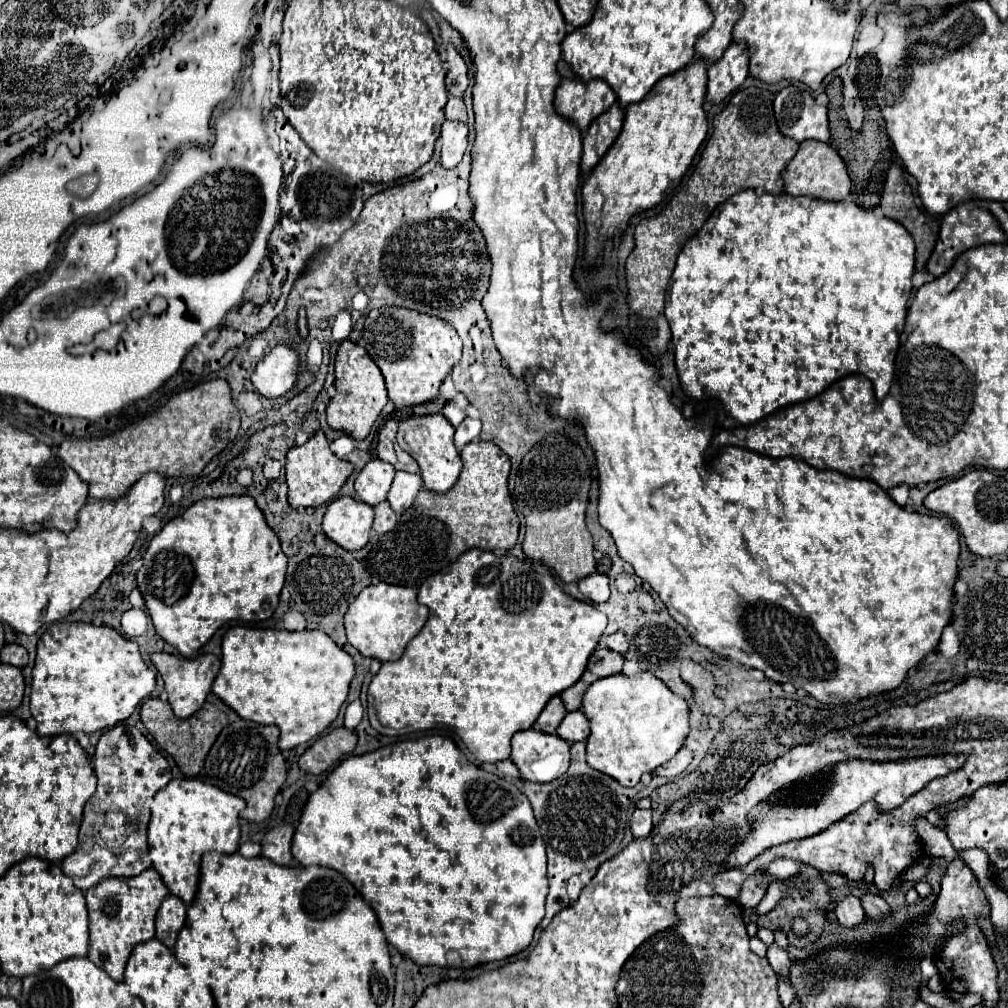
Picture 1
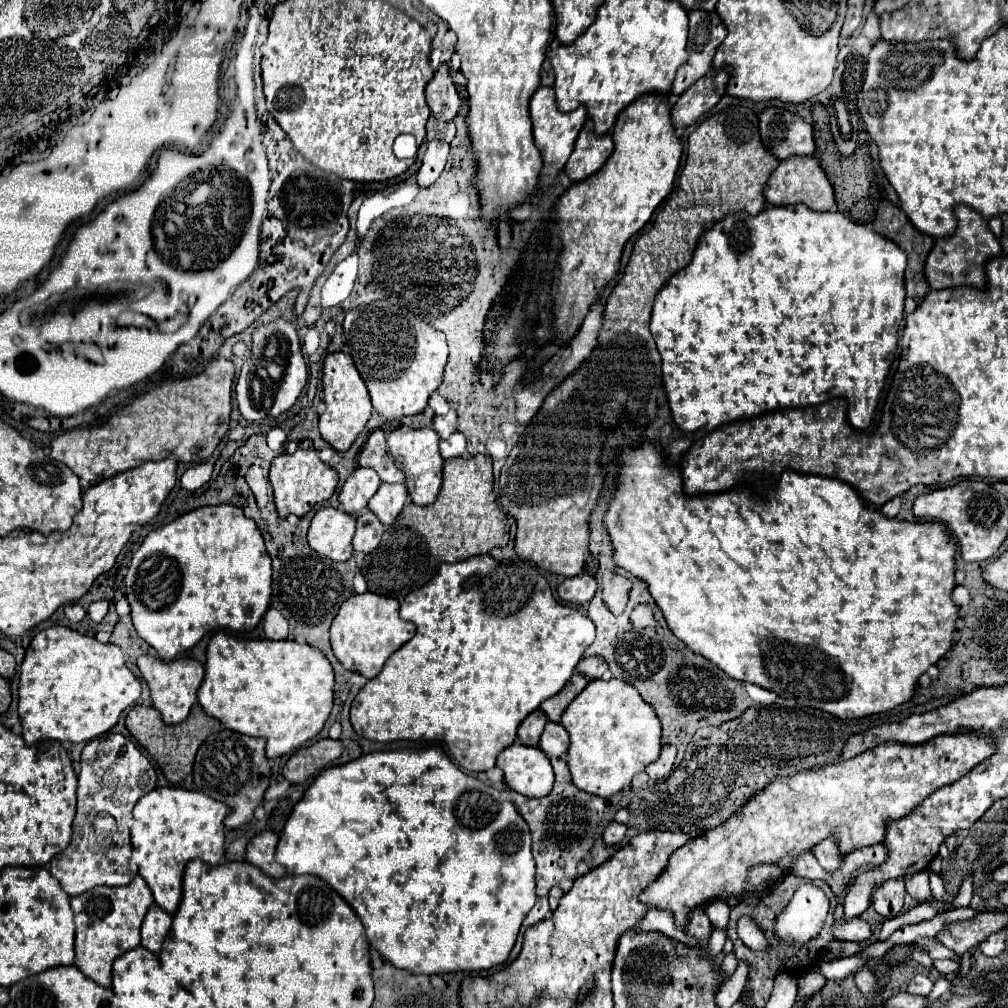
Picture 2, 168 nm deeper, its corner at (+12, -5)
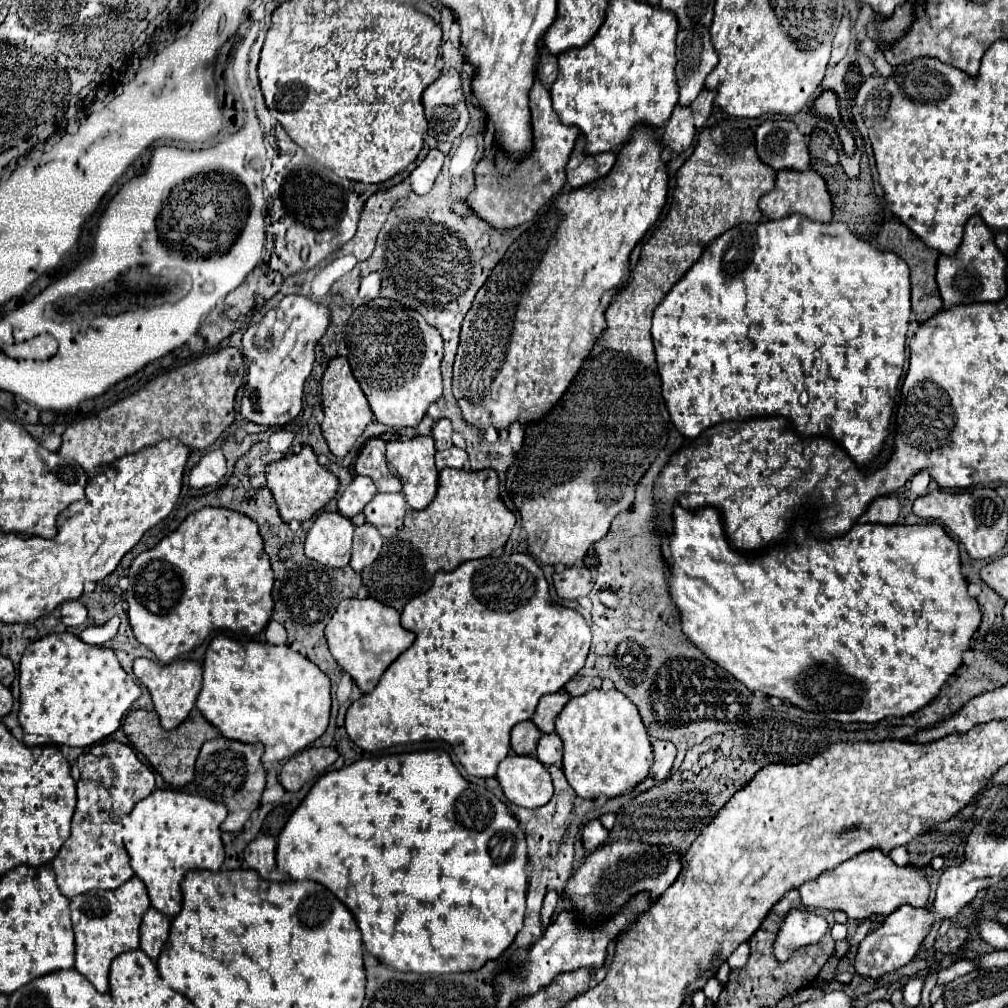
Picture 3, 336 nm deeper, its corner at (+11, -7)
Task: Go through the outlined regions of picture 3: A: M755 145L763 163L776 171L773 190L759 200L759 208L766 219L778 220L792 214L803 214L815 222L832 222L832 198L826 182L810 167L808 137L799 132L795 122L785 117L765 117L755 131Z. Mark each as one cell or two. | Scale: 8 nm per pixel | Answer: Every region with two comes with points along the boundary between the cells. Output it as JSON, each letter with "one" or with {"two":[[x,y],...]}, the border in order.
{"A":{"two":[[809,166],[807,169],[802,170],[784,168],[776,171]]}}

